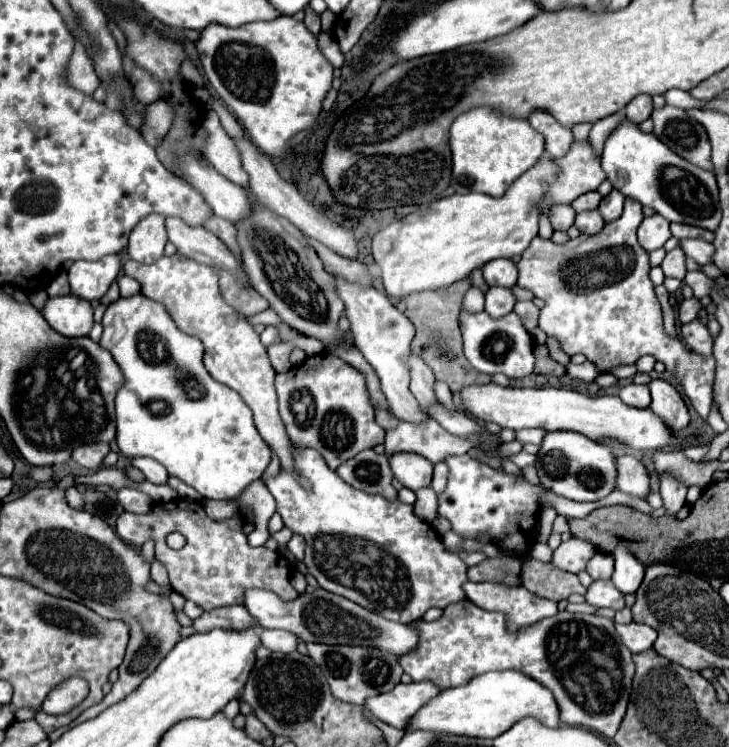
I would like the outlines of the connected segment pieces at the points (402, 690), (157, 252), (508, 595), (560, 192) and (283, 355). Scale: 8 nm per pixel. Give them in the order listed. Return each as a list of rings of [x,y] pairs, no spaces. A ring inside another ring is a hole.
[[[421,681],[421,683],[399,683],[393,691],[381,693],[377,697],[367,699],[365,707],[381,721],[405,729],[411,721],[411,717],[433,697],[441,693],[441,687],[433,685],[433,681]]]
[[[151,213],[143,221],[139,221],[137,227],[131,231],[127,255],[133,261],[149,265],[149,263],[157,261],[159,257],[163,257],[165,243],[167,243],[165,217]]]
[[[473,583],[463,585],[465,595],[485,611],[501,611],[509,619],[509,629],[533,625],[557,613],[557,603],[537,597],[525,587],[505,587],[501,583]]]
[[[575,141],[569,153],[555,161],[561,167],[561,173],[545,195],[547,205],[573,203],[579,195],[595,191],[603,183],[603,169],[587,141]]]
[[[285,341],[267,347],[271,365],[273,365],[273,369],[275,369],[277,373],[283,373],[283,371],[287,371],[287,369],[291,367],[291,363],[289,363],[289,353],[291,353],[291,351],[293,351],[293,345],[291,345],[291,343],[285,343]]]

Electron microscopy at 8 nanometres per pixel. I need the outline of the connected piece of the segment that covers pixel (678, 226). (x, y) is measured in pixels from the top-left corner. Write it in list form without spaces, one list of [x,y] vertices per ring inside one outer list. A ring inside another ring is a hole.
[[[671,223],[671,233],[673,237],[677,239],[685,239],[685,237],[711,237],[711,239],[705,239],[705,241],[713,241],[713,231],[707,231],[707,229],[701,229],[701,227],[693,227],[693,225],[683,225],[683,223]]]

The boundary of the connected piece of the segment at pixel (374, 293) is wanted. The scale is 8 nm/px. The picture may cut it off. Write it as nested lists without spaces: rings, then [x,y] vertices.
[[[333,275],[335,279],[335,291],[345,303],[345,317],[351,323],[351,337],[357,349],[363,353],[363,357],[371,363],[375,373],[381,379],[381,389],[387,397],[391,413],[399,421],[409,421],[413,425],[425,423],[429,417],[421,413],[421,407],[417,405],[417,399],[409,391],[409,369],[405,363],[405,357],[409,355],[409,345],[413,339],[413,325],[411,321],[395,309],[395,305],[389,301],[389,297],[375,287],[363,287],[359,283],[349,283],[339,275]]]

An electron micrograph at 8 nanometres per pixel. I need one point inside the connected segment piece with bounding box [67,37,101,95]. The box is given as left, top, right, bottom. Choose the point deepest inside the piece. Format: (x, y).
(80, 73)

